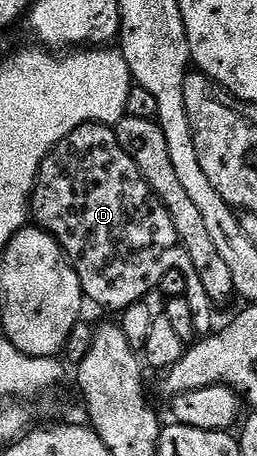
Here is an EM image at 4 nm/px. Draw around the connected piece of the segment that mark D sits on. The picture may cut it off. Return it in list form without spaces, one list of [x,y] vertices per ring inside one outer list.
[[[82,124],[77,130],[73,130],[66,138],[56,146],[51,153],[44,158],[39,167],[39,173],[35,177],[35,188],[31,191],[29,201],[29,216],[33,221],[34,227],[43,229],[55,241],[58,242],[63,255],[67,257],[67,263],[77,274],[77,278],[83,287],[83,295],[88,301],[100,304],[103,308],[112,308],[115,314],[122,313],[123,309],[140,303],[158,285],[160,278],[175,269],[182,269],[185,264],[185,253],[178,238],[177,232],[167,214],[166,209],[156,199],[155,193],[150,186],[143,180],[129,154],[121,149],[115,137],[114,127],[106,124]]]

